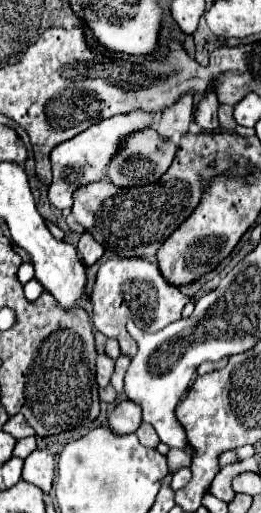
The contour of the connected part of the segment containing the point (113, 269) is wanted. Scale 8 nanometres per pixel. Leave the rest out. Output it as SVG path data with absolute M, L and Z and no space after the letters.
M114 257L100 265L96 273L96 283L90 293L92 301L92 323L94 327L120 343L124 355L134 357L136 341L128 335L126 323L134 321L142 331L158 331L168 323L180 319L184 305L190 297L182 295L178 287L170 285L162 275L156 263L138 257Z

